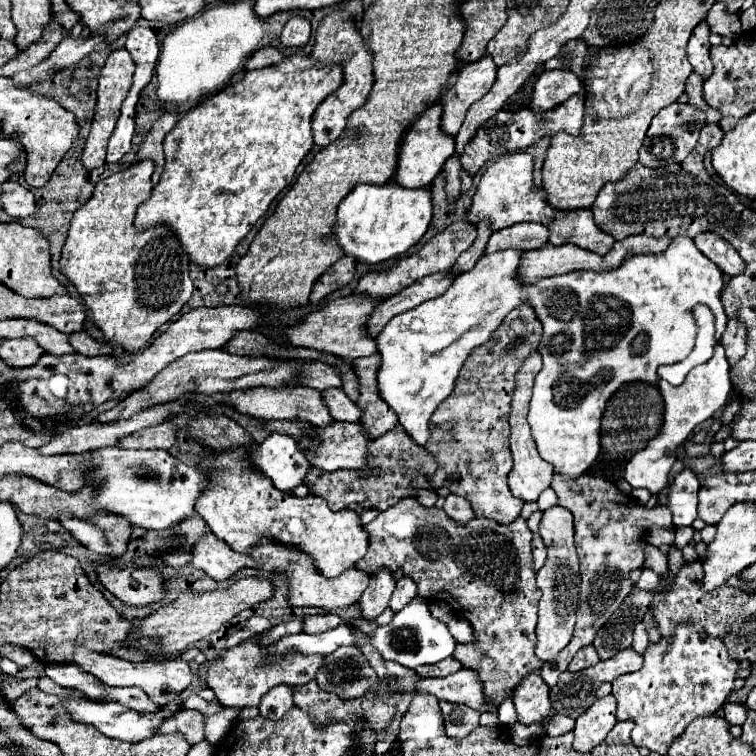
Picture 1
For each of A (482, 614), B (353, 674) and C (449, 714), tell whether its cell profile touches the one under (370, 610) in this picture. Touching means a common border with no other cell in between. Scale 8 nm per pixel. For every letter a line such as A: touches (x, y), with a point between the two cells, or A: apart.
A: touches (382, 567)
B: apart
C: apart

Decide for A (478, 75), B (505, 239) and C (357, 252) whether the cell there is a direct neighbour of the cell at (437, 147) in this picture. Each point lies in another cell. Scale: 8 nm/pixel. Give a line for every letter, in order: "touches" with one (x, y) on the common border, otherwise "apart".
A: touches (440, 120)
B: apart
C: touches (408, 187)

